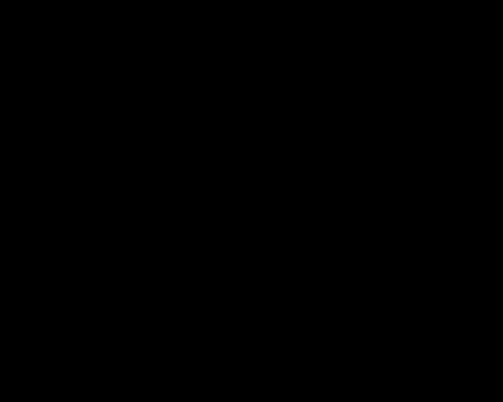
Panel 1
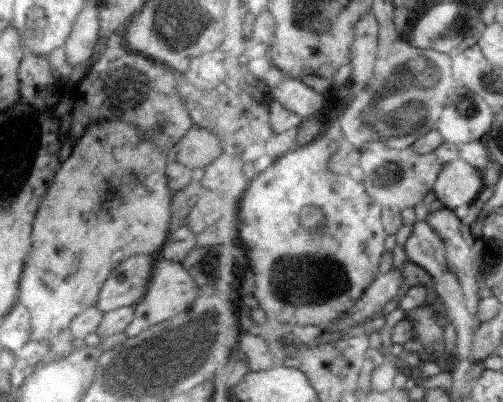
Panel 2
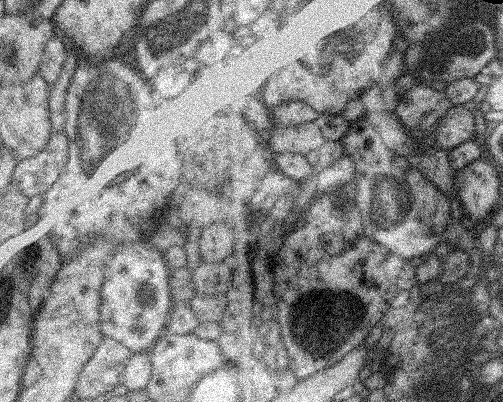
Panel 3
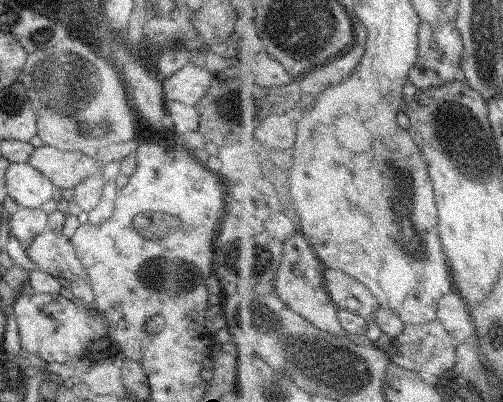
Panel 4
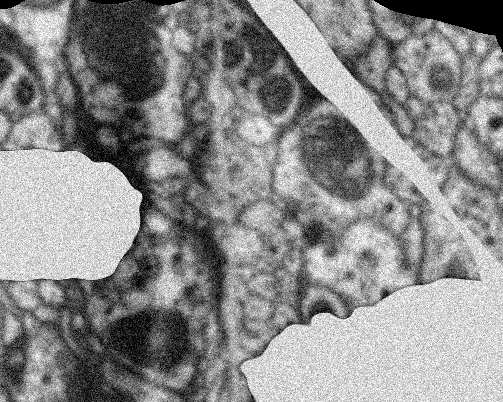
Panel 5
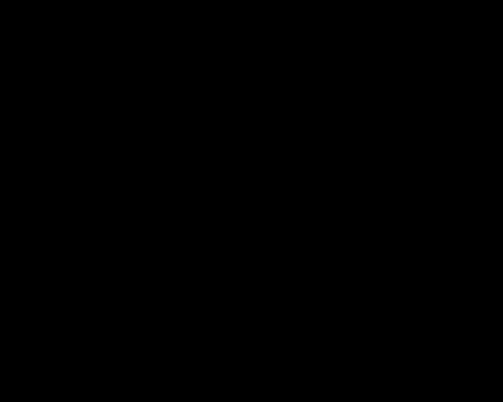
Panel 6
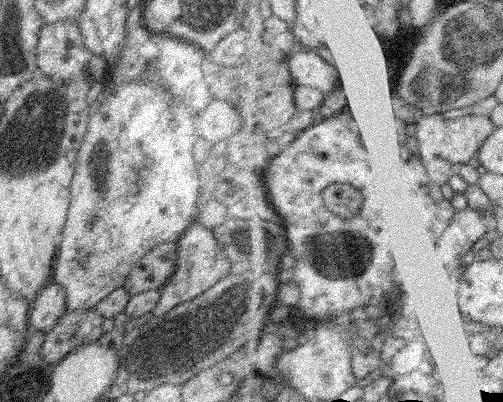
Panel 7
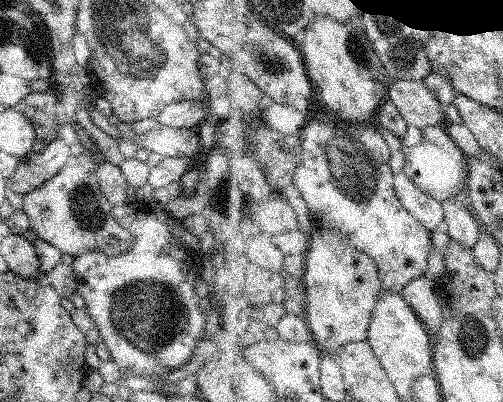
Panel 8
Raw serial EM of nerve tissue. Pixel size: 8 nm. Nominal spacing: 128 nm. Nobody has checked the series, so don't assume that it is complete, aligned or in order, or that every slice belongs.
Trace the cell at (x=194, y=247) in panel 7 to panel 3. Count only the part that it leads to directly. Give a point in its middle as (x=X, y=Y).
(x=177, y=361)

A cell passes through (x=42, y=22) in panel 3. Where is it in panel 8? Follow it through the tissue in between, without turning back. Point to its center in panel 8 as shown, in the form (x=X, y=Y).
(x=418, y=107)

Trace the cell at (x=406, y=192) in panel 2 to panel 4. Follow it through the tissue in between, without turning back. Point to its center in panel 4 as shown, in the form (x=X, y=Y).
(x=63, y=170)

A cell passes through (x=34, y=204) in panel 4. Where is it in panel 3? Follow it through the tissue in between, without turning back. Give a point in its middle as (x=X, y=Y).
(x=481, y=190)

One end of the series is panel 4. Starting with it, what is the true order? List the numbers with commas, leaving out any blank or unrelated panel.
4, 7, 2, 5, 3, 8

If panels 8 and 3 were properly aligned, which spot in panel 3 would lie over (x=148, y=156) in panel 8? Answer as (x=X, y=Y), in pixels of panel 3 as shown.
(x=321, y=153)

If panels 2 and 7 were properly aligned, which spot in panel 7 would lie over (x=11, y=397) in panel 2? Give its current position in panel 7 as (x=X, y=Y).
(x=43, y=385)

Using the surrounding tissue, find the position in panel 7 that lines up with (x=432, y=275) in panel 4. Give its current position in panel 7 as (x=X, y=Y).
(x=72, y=251)

